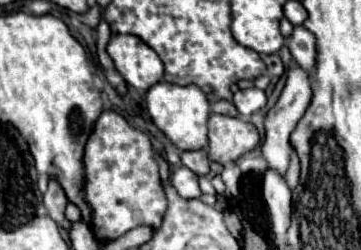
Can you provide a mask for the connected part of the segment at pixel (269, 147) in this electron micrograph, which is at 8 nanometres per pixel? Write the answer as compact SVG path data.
M292 68L288 72L288 80L286 86L276 102L276 106L266 114L266 138L262 144L262 156L266 158L268 166L274 166L274 170L278 170L282 176L288 168L290 162L290 134L294 132L294 126L298 124L298 120L302 118L302 114L306 112L306 106L310 104L310 94L312 94L312 86L310 86L310 78L304 70L300 68Z

